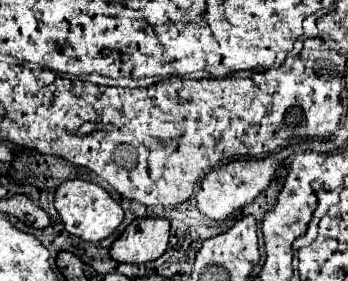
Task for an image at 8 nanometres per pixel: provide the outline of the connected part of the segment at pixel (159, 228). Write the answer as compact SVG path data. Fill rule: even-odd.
M160 217L134 219L112 243L110 255L120 263L148 263L158 259L170 237L170 221Z

